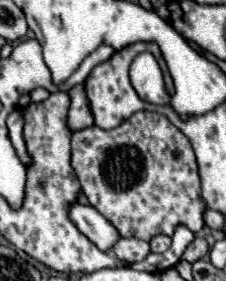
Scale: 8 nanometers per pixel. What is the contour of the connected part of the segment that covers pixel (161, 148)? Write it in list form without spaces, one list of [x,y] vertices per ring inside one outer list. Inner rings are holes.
[[[140,110],[112,130],[90,126],[74,132],[72,168],[90,206],[94,206],[108,222],[112,222],[112,226],[124,238],[136,236],[148,242],[156,234],[172,236],[178,224],[184,224],[192,232],[198,232],[204,226],[202,212],[206,210],[206,206],[200,196],[200,178],[190,140],[176,126],[172,126],[166,116],[158,112]]]

